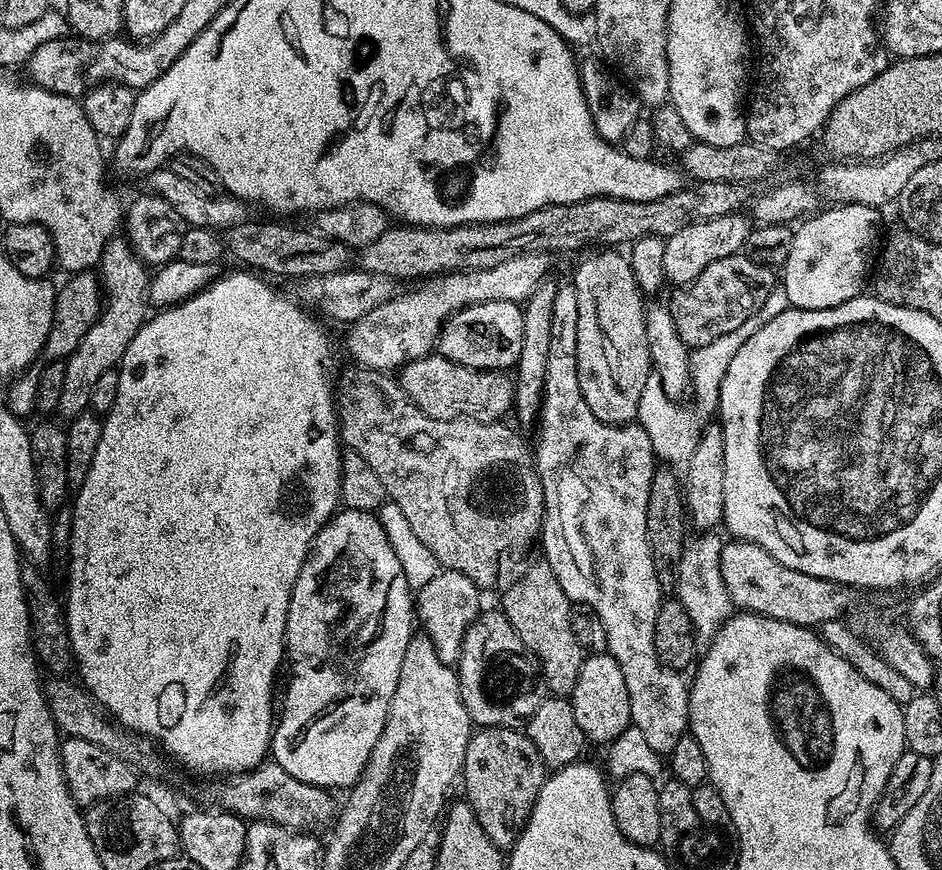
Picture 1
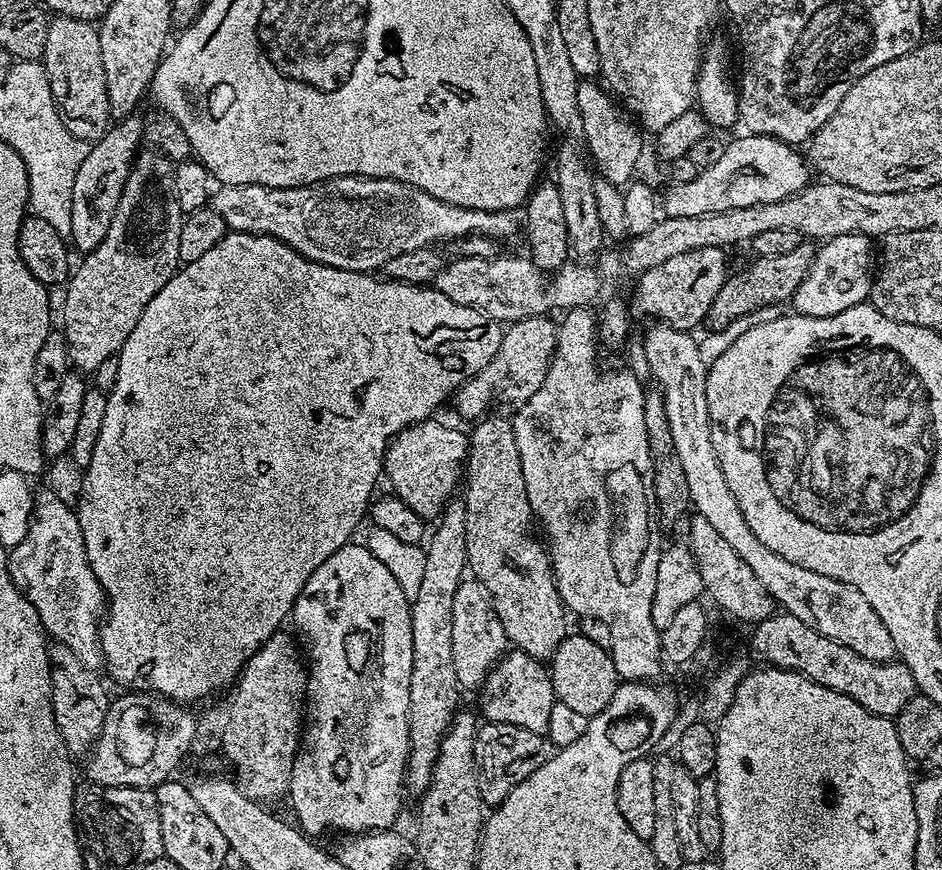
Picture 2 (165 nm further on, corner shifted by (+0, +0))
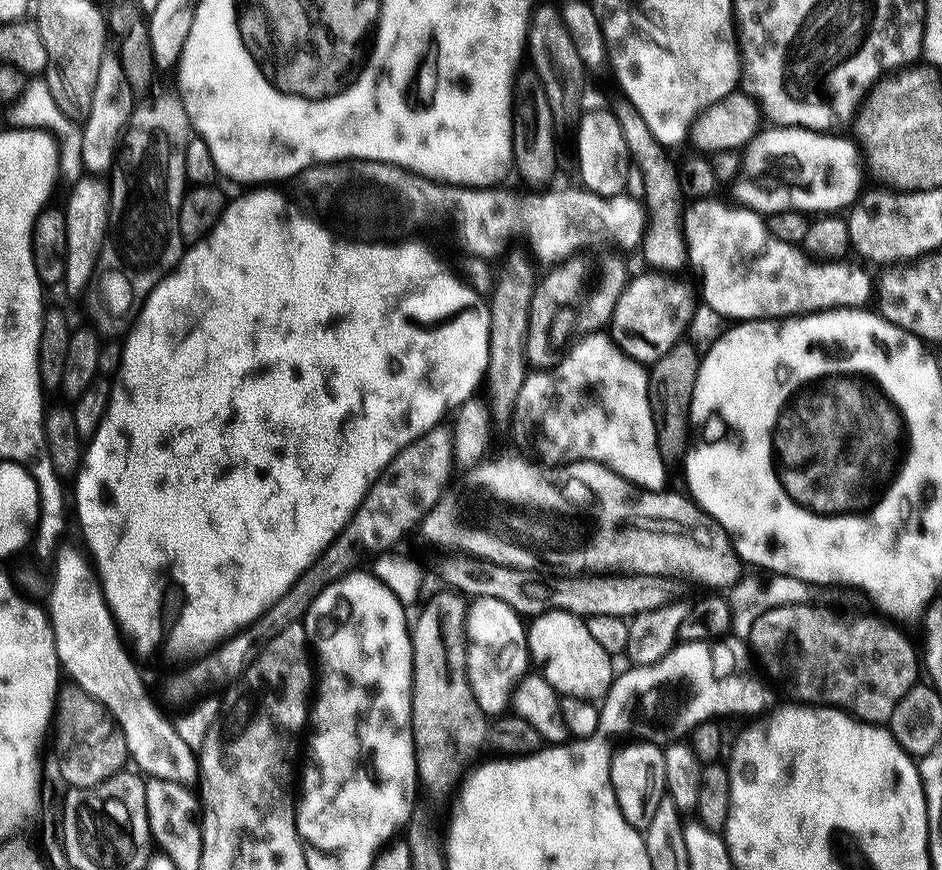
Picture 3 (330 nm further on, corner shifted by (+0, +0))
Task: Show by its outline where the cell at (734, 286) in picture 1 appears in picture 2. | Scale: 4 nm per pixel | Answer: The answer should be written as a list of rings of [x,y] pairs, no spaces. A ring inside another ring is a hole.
[[[808,240],[799,244],[787,254],[757,257],[753,263],[742,270],[736,269],[725,280],[718,298],[714,298],[712,309],[708,311],[707,323],[719,330],[741,318],[751,317],[751,312],[780,302],[787,303],[798,286],[805,280],[815,256],[815,245]]]

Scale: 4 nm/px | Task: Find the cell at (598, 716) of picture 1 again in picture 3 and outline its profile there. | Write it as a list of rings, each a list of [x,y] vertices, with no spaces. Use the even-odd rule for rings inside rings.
[[[549,611],[541,616],[531,617],[527,625],[528,654],[533,665],[538,667],[539,675],[550,682],[550,686],[561,697],[573,696],[593,702],[603,701],[614,679],[612,664],[614,658],[598,646],[591,636],[587,623],[574,613]]]

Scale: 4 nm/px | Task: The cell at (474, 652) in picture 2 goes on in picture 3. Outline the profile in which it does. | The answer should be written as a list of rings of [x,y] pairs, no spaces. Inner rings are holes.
[[[475,597],[468,605],[466,638],[468,639],[466,666],[468,667],[470,690],[474,690],[474,698],[485,716],[489,718],[499,717],[509,711],[516,688],[519,687],[521,680],[529,675],[530,672],[528,630],[525,621],[506,602],[499,601],[498,598]]]

